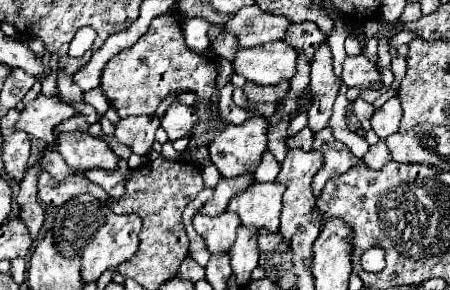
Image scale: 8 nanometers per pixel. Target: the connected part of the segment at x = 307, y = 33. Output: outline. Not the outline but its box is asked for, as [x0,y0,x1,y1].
[283,22,327,62]

